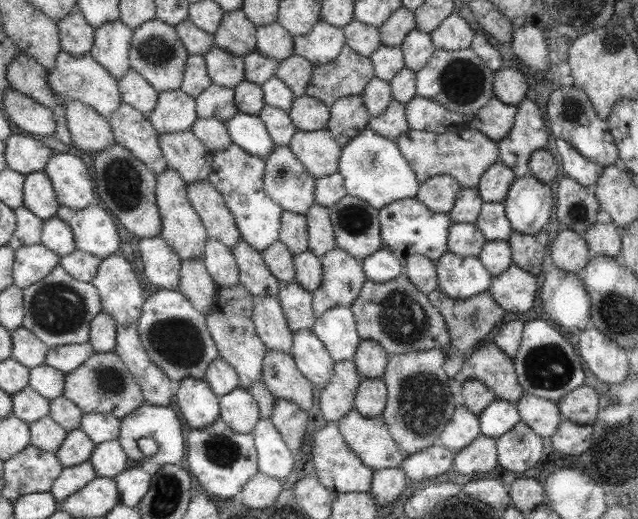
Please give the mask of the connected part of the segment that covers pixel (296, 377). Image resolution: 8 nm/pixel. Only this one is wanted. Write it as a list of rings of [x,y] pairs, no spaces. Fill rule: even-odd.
[[[268,349],[263,361],[263,380],[276,398],[288,398],[306,411],[312,409],[314,383],[298,369],[292,354]]]

